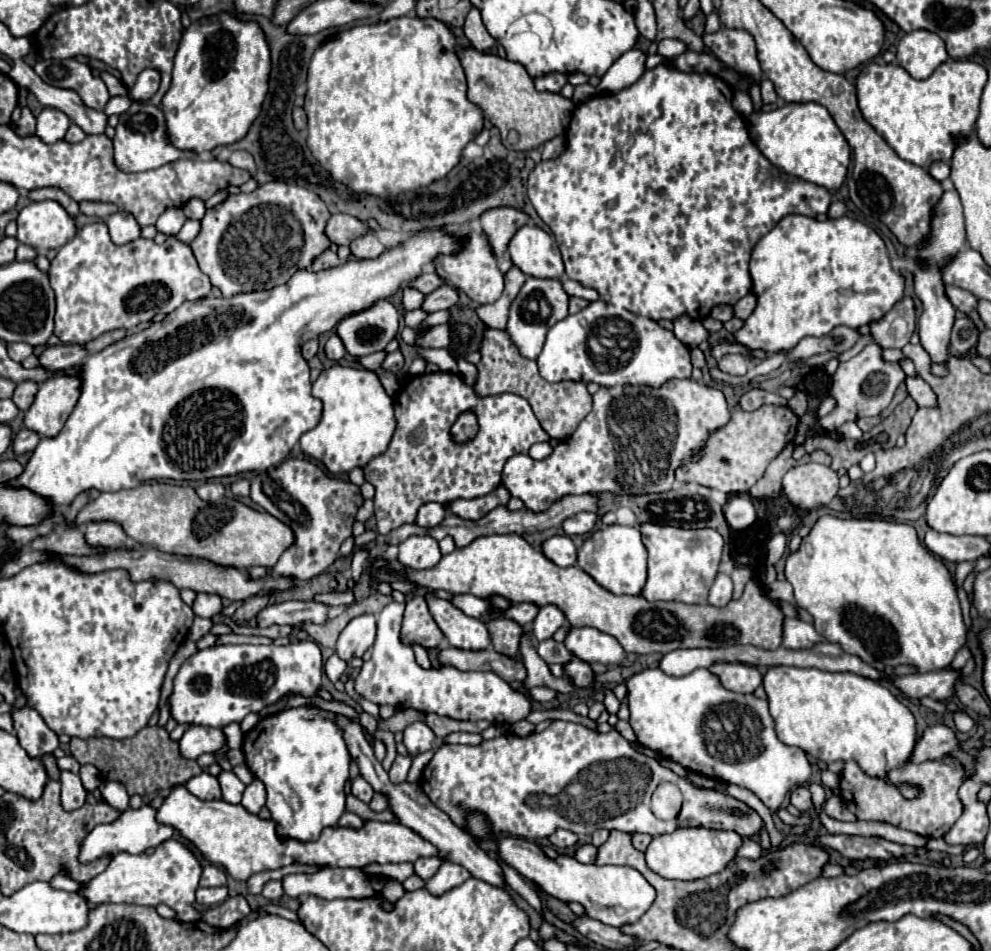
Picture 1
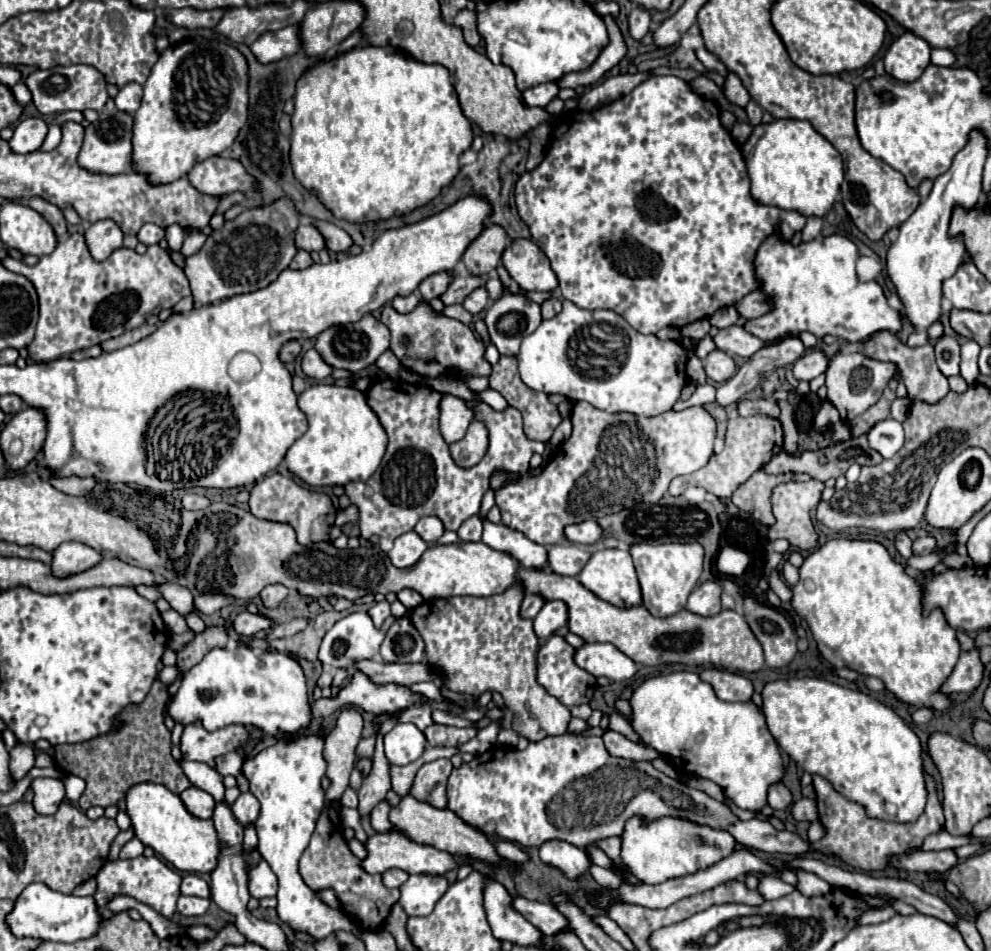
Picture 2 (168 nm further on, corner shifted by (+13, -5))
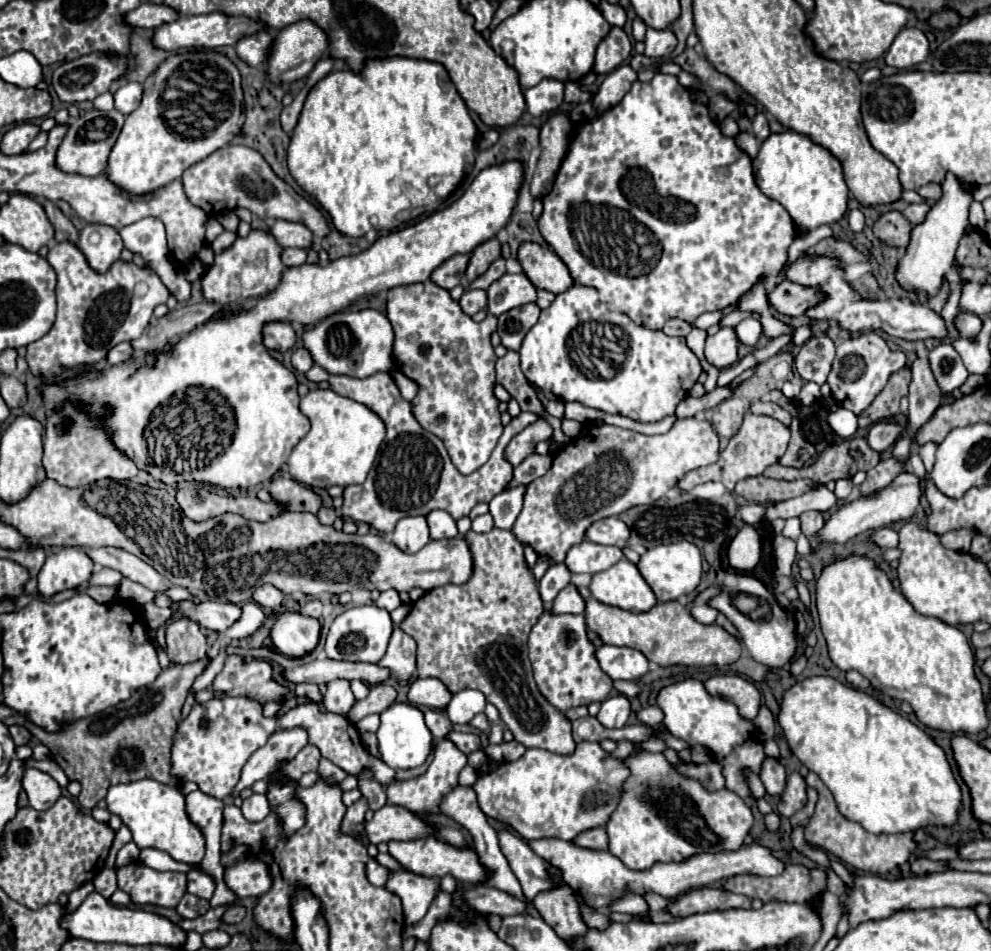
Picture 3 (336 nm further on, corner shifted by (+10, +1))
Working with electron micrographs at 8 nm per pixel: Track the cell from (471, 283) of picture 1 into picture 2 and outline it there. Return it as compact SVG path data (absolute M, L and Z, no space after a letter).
M483 286L473 290L473 294L469 294L469 298L465 298L465 302L463 302L463 308L469 310L471 314L479 314L487 306L489 306L489 294L487 294L487 290Z

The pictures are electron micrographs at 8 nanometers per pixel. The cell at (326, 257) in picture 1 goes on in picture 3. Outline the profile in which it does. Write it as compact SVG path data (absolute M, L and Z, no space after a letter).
M284 248L282 250L282 262L286 268L302 266L306 262L306 250L302 248Z

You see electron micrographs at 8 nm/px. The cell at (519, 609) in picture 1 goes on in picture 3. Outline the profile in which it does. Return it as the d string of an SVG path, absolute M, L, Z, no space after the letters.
M554 564L548 568L548 572L544 574L544 578L540 580L540 596L544 600L544 604L552 604L552 600L558 596L558 592L562 588L566 588L570 584L570 572L566 568L566 564Z

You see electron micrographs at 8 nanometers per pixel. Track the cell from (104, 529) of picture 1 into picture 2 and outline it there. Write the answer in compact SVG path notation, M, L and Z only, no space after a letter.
M63 542L53 552L51 568L57 576L67 576L67 574L77 574L95 566L97 562L101 562L101 558L103 556L91 546L85 546L81 542Z

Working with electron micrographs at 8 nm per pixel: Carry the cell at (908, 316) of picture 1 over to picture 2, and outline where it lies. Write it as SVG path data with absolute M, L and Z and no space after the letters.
M880 331L865 342L862 342L859 352L863 352L869 358L877 358L877 360L885 360L885 362L897 364L897 368L901 372L901 378L903 378L903 382L905 382L905 386L909 390L909 398L917 398L917 400L925 400L925 402L937 402L949 392L947 378L941 374L941 370L937 370L933 346L927 346L927 350L909 348L908 345L899 340L896 334L889 331Z

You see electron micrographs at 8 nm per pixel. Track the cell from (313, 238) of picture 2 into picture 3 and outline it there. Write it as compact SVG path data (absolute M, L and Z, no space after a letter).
M276 220L270 226L270 234L282 248L310 248L312 244L312 232L300 222Z

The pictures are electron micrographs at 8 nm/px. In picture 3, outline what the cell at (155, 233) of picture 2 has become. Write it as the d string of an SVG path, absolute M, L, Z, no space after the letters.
M144 218L118 232L124 240L124 248L128 248L132 254L140 254L178 302L190 300L190 284L168 254L162 220Z

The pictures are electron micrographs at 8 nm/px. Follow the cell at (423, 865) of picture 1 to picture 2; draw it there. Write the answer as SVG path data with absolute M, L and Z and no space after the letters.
M393 868L393 870L383 872L383 882L387 888L401 888L407 882L407 878L409 878L409 874L405 874L405 870Z

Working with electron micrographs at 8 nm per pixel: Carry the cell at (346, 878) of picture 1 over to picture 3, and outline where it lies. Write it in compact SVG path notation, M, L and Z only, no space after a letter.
M252 858L226 866L224 882L238 898L260 896L268 892L272 886L272 878L268 874L266 864L262 864L260 860L252 860Z

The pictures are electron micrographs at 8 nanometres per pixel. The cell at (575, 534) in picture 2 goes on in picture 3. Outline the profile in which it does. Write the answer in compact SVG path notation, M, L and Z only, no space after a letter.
M604 518L604 520L598 520L586 532L586 538L590 542L596 542L596 544L612 544L612 546L620 546L620 548L626 544L628 536L630 536L628 526L620 518Z

